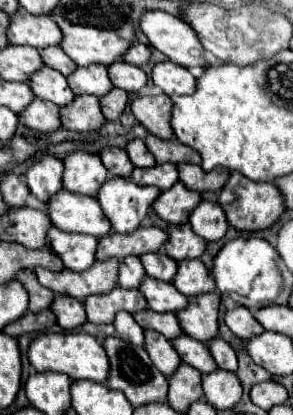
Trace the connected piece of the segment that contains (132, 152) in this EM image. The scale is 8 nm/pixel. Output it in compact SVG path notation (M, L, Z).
M137 138L131 140L131 142L125 146L125 150L127 150L127 154L129 154L133 166L147 168L147 166L153 166L153 164L155 164L153 154L147 150L147 146L145 146L143 140L137 140Z

